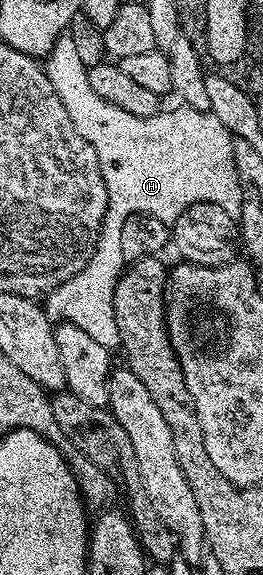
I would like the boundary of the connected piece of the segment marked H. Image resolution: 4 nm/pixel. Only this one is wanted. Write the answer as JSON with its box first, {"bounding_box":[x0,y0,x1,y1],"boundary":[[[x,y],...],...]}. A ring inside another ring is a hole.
{"bounding_box":[43,35,243,350],"boundary":[[[68,35],[57,38],[53,50],[44,58],[43,68],[47,79],[51,79],[51,87],[55,87],[55,95],[59,95],[63,107],[67,107],[67,115],[71,115],[71,123],[75,123],[75,131],[79,131],[79,135],[83,135],[83,139],[87,139],[87,143],[95,147],[95,155],[99,155],[99,167],[103,171],[109,200],[101,224],[101,234],[91,259],[83,267],[83,271],[79,271],[48,294],[47,309],[54,318],[61,317],[57,319],[79,327],[79,331],[91,335],[95,343],[112,350],[121,343],[119,327],[115,327],[113,288],[127,265],[119,247],[119,235],[123,231],[123,223],[132,213],[146,213],[160,221],[172,223],[179,219],[179,215],[183,215],[183,211],[187,211],[187,207],[199,203],[218,205],[223,207],[223,211],[227,211],[227,215],[235,219],[240,218],[243,191],[239,187],[239,175],[235,171],[233,158],[235,138],[227,127],[223,127],[223,123],[219,123],[216,115],[203,109],[180,107],[181,109],[167,110],[166,108],[164,111],[158,111],[153,117],[136,117],[127,115],[127,111],[99,99],[99,95],[91,91],[89,70],[79,60],[79,55],[75,52],[75,42]]]}

